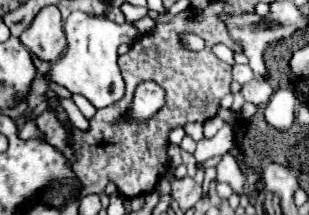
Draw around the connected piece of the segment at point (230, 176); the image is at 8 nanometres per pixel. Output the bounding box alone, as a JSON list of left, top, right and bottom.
[216,152,244,194]

